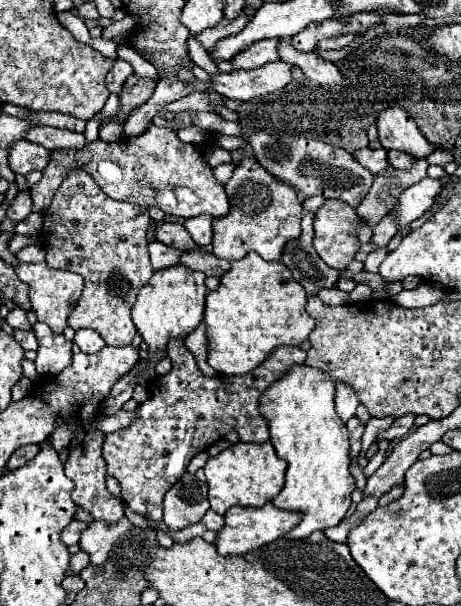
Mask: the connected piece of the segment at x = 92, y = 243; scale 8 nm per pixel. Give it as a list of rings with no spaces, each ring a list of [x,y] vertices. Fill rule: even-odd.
[[[70,171],[62,181],[52,205],[44,211],[40,241],[50,267],[68,269],[84,277],[84,291],[68,317],[72,329],[94,329],[106,345],[114,347],[132,343],[136,327],[130,319],[130,309],[138,291],[154,273],[148,259],[148,227],[150,217],[144,207],[110,199],[86,171]]]

